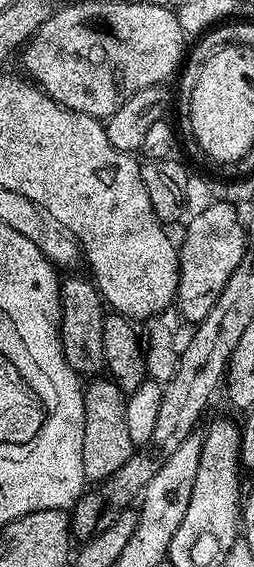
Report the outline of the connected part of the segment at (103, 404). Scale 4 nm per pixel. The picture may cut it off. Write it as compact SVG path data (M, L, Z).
M100 375L87 382L84 390L84 434L82 435L82 471L85 482L99 483L132 458L134 446L126 427L126 394L107 376Z

